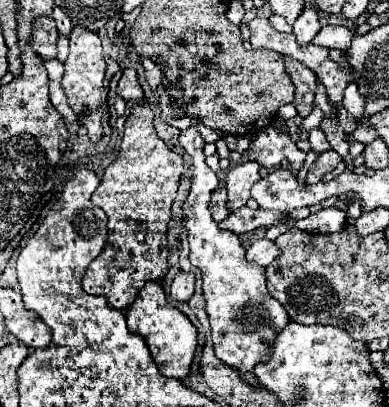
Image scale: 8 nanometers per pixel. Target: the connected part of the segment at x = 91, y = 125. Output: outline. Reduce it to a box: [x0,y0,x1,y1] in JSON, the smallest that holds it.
[63,25,105,141]

